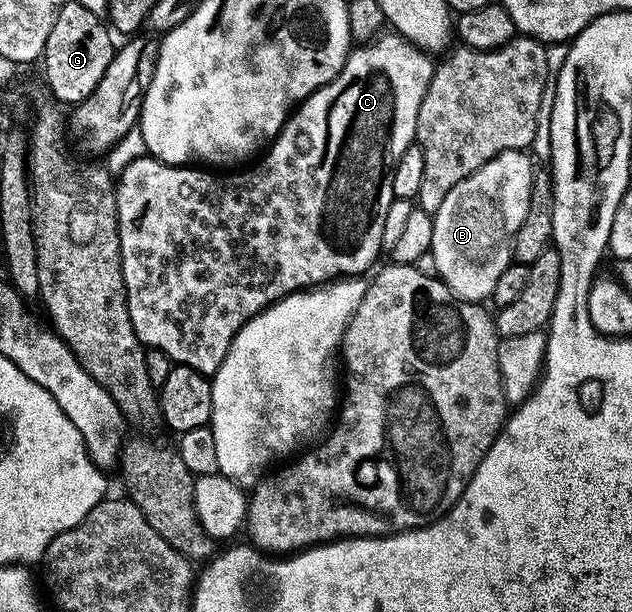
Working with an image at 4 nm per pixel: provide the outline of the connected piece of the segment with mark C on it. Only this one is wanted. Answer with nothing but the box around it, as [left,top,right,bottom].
[116,32,436,376]

